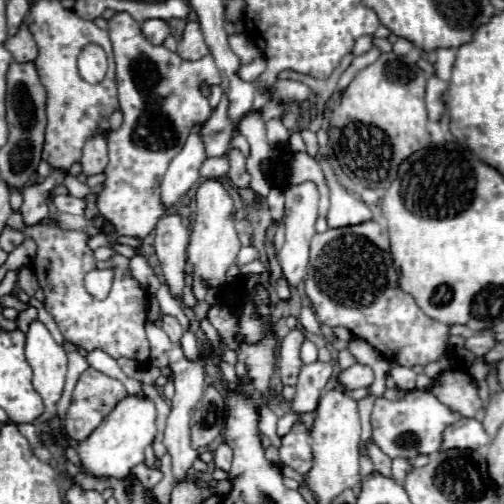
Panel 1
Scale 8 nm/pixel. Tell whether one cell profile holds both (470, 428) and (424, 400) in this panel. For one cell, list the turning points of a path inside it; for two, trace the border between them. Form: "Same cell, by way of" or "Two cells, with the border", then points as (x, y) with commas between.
Two cells, with the border (440, 450), (444, 430), (446, 428), (449, 428), (449, 425), (453, 425), (455, 421), (459, 421), (459, 419), (462, 418)

